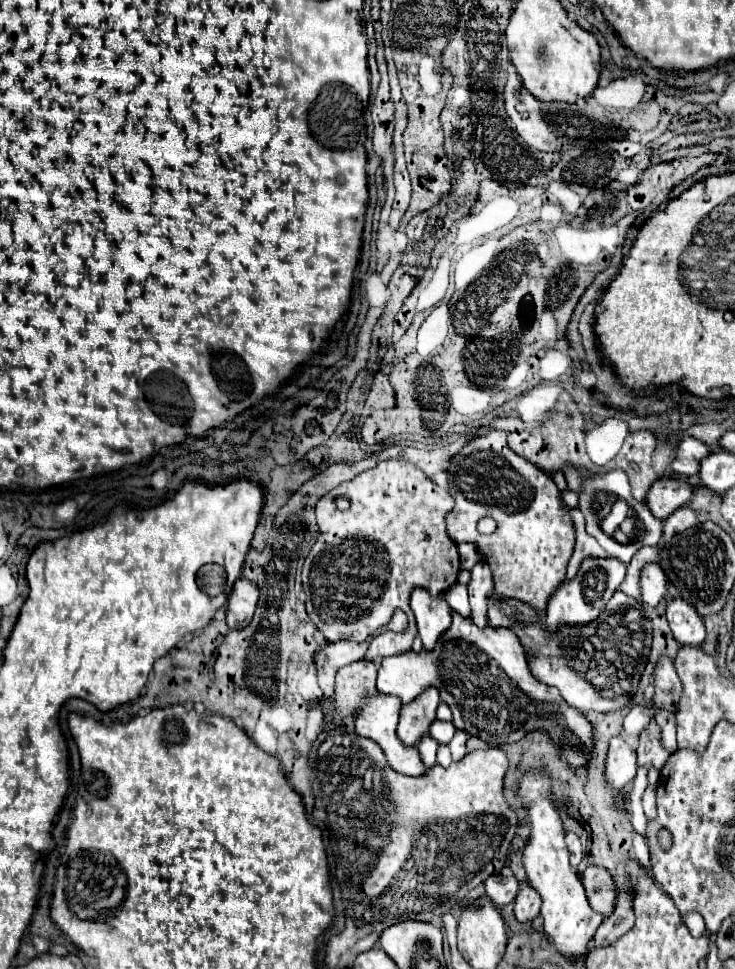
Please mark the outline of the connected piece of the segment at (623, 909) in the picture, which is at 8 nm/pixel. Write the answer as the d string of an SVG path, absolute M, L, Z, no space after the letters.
M623 892L617 896L617 904L615 910L611 912L611 916L607 916L603 920L603 924L599 926L599 930L595 932L593 938L593 946L609 946L613 944L617 938L623 936L623 932L627 932L633 924L633 910L631 910L631 892Z

